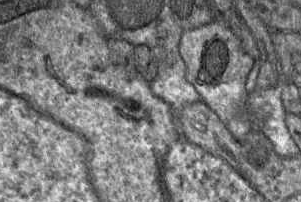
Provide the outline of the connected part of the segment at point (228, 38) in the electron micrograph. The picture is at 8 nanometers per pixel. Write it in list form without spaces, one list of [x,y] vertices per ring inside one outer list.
[[[222,21],[213,22],[182,33],[179,53],[186,65],[186,78],[195,87],[202,101],[215,112],[237,140],[252,129],[247,109],[246,80],[254,60],[241,46],[239,39]]]

